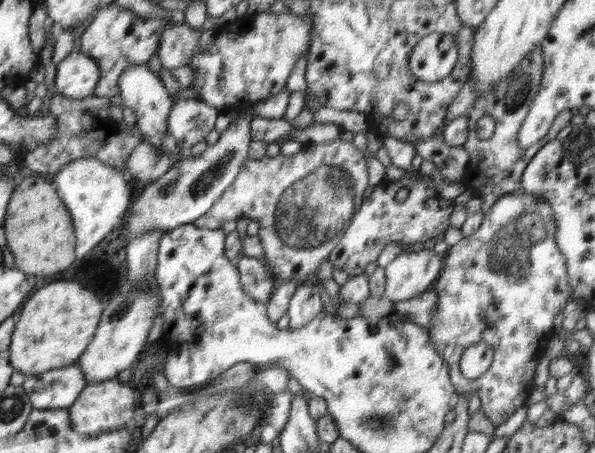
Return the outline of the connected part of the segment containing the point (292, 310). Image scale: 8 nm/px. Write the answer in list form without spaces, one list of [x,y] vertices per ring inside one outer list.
[[[299,283],[288,305],[289,326],[287,331],[305,327],[314,317],[317,317],[318,313],[322,312],[321,291],[319,286],[311,283]]]

